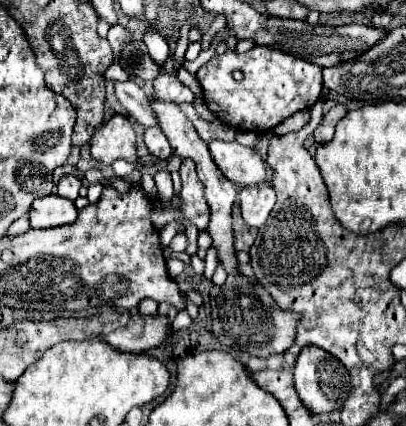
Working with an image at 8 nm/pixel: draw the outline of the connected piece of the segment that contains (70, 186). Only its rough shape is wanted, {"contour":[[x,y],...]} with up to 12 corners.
{"contour":[[64,175],[58,195],[76,199],[82,183],[74,175]]}

